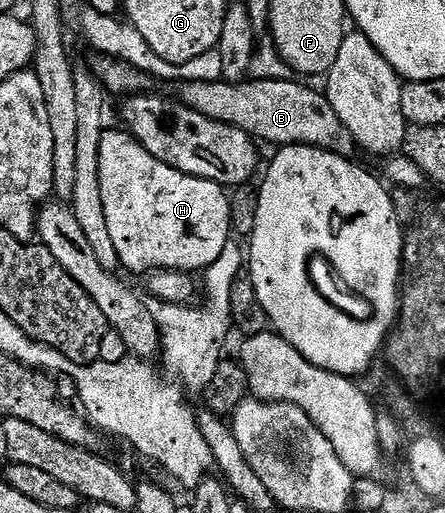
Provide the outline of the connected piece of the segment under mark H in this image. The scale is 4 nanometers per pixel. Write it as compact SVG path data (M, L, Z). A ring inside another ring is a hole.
M105 131L102 135L102 147L98 151L98 179L102 179L102 208L106 211L106 223L110 230L110 240L114 243L114 251L118 251L118 259L121 266L125 270L128 268L132 273L151 275L158 269L173 269L179 273L189 275L196 275L196 272L199 274L201 271L210 268L211 264L218 259L218 255L222 254L222 249L226 247L233 236L232 224L230 223L229 194L226 192L225 186L213 181L207 181L201 177L191 177L166 163L156 161L154 155L150 155L150 151L146 151L146 147L142 147L142 143L138 143L132 138L132 134L127 131L121 131L121 133Z

